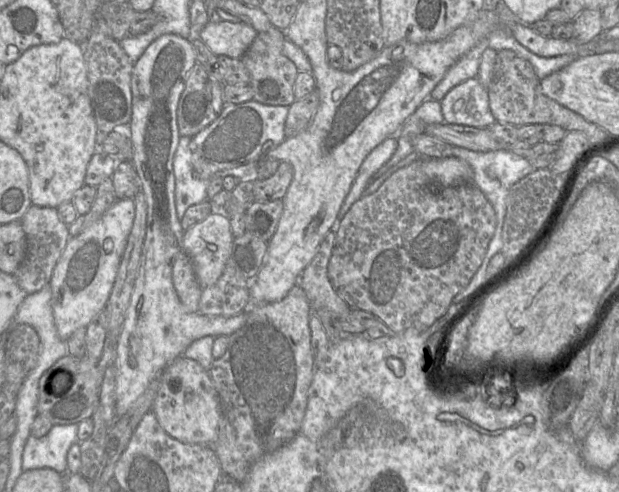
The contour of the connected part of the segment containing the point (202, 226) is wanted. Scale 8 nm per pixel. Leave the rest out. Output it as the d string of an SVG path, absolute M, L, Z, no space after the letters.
M211 213L184 231L183 250L189 255L202 288L216 283L231 254L234 236L230 217Z

